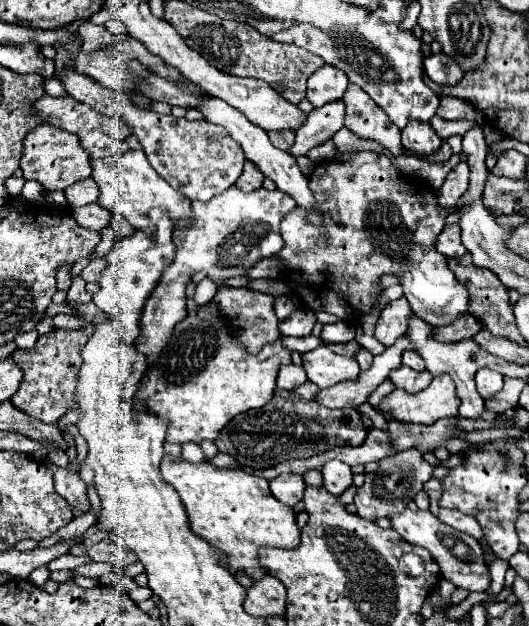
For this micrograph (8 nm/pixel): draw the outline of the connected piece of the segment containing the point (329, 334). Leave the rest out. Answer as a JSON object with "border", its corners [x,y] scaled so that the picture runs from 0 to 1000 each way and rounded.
{"border":[[[635,514],[635,518],[612,518],[605,534],[612,550],[635,550],[635,546],[658,546],[669,540],[669,521],[658,514]]]}

